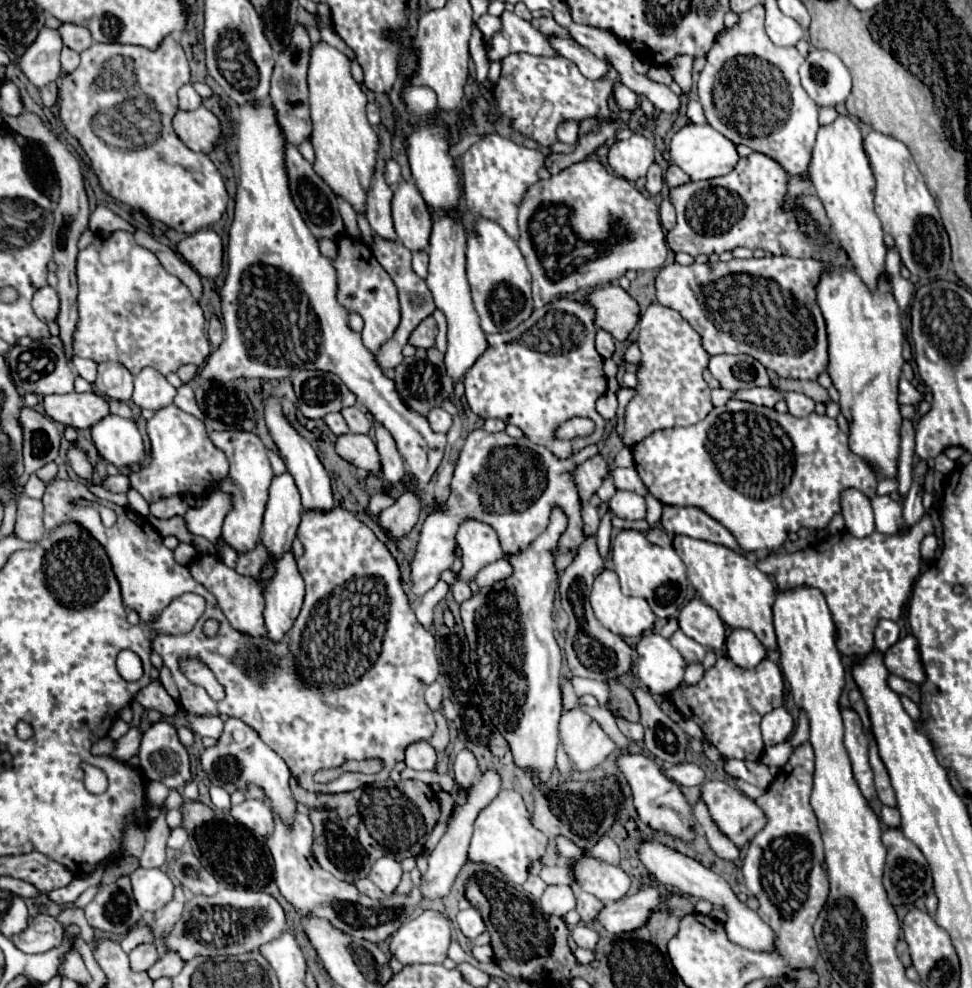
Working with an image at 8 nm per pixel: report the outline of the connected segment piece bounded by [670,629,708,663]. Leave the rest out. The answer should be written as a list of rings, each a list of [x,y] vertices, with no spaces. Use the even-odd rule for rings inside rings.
[[[680,629],[670,637],[670,643],[682,653],[682,657],[686,659],[686,663],[702,663],[704,655],[708,653],[700,643],[696,643],[690,637],[686,637]]]

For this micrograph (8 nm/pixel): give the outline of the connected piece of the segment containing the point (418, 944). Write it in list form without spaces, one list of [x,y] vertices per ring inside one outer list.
[[[424,911],[390,937],[390,953],[404,965],[442,963],[450,941],[452,929],[448,917],[438,911]]]

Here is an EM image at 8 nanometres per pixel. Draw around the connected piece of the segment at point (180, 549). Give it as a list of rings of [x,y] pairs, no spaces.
[[[180,543],[176,549],[174,549],[174,559],[180,563],[180,565],[190,565],[192,559],[196,557],[196,549],[188,543]]]

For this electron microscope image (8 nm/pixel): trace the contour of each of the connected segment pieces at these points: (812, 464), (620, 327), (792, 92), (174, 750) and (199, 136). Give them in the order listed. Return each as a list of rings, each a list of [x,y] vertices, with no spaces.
[[[730,399],[722,407],[714,407],[708,417],[692,427],[674,427],[668,431],[656,431],[648,439],[632,447],[634,467],[648,487],[648,491],[664,505],[692,505],[706,511],[720,521],[738,541],[740,549],[752,553],[756,559],[766,559],[780,551],[788,539],[788,533],[796,533],[800,527],[824,529],[834,513],[840,511],[840,493],[848,487],[860,489],[870,497],[876,529],[884,535],[906,535],[908,527],[902,517],[902,507],[888,495],[876,495],[876,475],[870,465],[848,449],[848,435],[842,433],[834,419],[826,415],[808,415],[796,419],[788,413],[778,413],[768,407],[756,407],[738,399]]]
[[[606,285],[592,291],[588,295],[588,303],[596,311],[596,327],[608,331],[618,341],[626,341],[630,331],[638,323],[638,303],[618,285]]]
[[[756,5],[740,15],[740,23],[728,31],[722,31],[708,51],[708,61],[698,77],[698,97],[704,107],[708,123],[728,137],[732,143],[748,145],[774,161],[778,161],[790,175],[808,175],[808,163],[818,131],[818,107],[808,99],[800,85],[798,67],[802,57],[794,47],[780,49],[764,33],[764,7]]]
[[[168,721],[154,723],[142,735],[138,757],[140,769],[150,781],[160,781],[170,789],[180,789],[190,781],[188,751]]]
[[[198,107],[196,111],[178,111],[174,115],[176,135],[196,153],[210,153],[222,137],[222,125],[218,117],[206,109]]]

